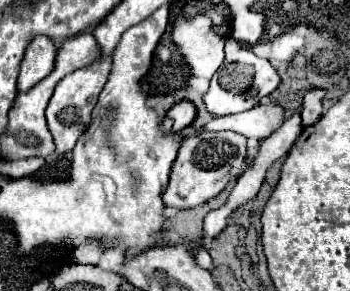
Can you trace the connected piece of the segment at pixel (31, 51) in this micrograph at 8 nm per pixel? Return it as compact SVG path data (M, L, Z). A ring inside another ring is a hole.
M37 35L29 41L21 61L21 73L17 79L19 91L31 89L35 83L39 83L43 77L47 77L53 71L55 51L57 51L55 45L45 35Z

